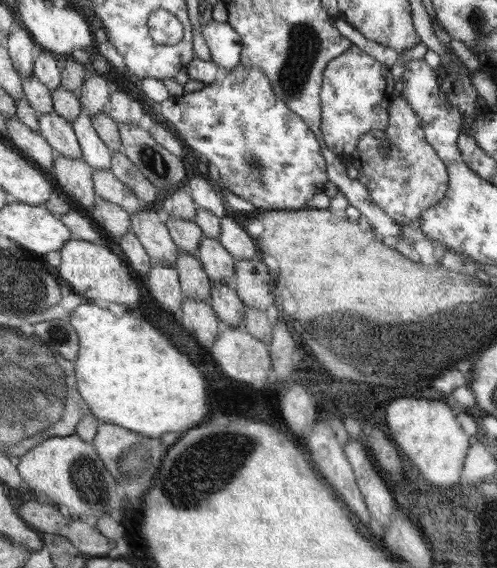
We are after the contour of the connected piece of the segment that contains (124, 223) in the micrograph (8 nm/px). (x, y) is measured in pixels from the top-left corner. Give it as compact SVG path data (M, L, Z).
M97 197L92 209L86 213L109 237L114 239L123 237L131 230L129 212L121 209L116 203Z

